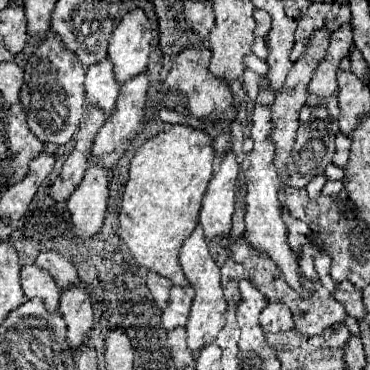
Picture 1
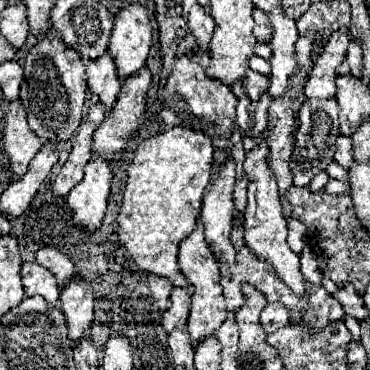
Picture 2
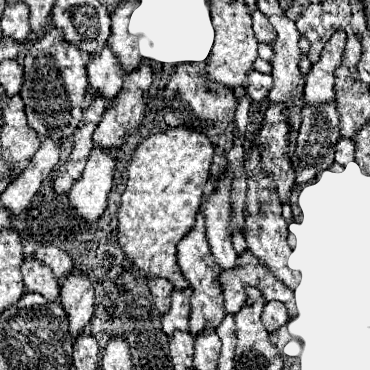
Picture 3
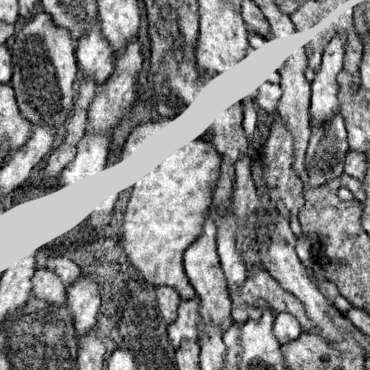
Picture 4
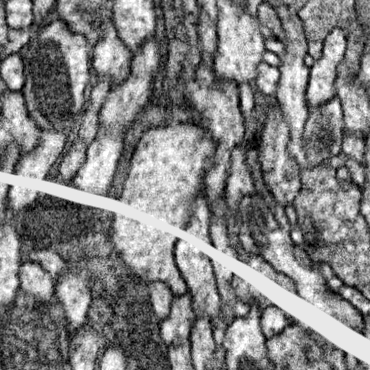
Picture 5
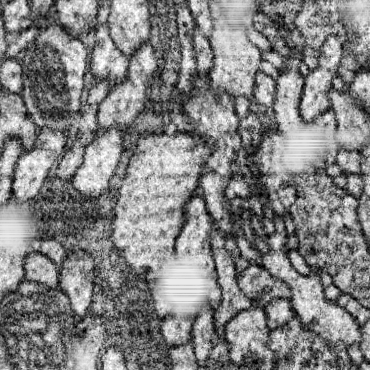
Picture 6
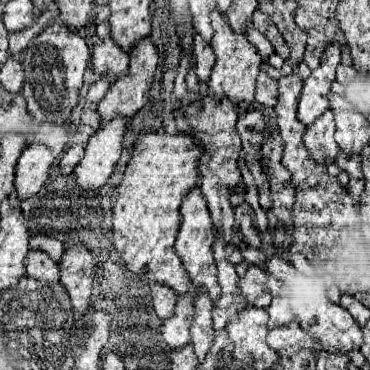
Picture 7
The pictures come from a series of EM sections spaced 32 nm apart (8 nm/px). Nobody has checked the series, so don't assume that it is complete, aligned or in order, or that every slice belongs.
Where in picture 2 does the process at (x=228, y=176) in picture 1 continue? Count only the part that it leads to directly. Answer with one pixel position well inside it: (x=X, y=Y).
(x=217, y=210)

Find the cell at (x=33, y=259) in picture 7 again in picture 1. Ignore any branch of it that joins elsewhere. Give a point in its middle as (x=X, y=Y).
(x=35, y=283)

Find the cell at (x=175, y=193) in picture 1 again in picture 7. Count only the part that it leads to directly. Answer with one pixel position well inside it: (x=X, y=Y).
(x=147, y=215)

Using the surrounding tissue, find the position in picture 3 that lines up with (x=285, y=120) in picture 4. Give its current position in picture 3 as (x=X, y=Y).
(x=278, y=111)

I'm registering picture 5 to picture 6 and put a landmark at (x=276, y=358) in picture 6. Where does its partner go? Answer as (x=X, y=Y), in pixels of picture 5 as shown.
(x=272, y=366)

